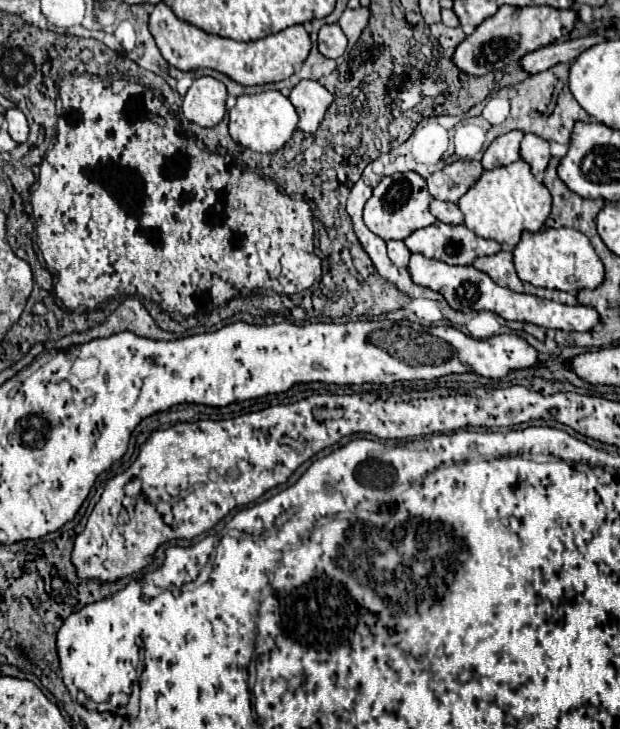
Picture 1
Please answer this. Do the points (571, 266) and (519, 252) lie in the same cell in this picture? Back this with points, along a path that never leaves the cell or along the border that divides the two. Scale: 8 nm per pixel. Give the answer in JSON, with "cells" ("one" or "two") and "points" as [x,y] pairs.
{"cells":"one","points":[[557,256]]}

